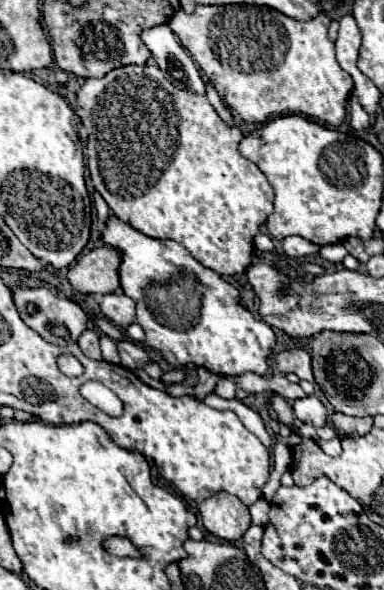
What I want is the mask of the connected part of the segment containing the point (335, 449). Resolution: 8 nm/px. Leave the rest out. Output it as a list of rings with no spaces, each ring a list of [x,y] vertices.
[[[335,437],[333,441],[323,441],[323,439],[317,439],[317,445],[327,453],[327,455],[339,455],[341,453],[341,441]]]

